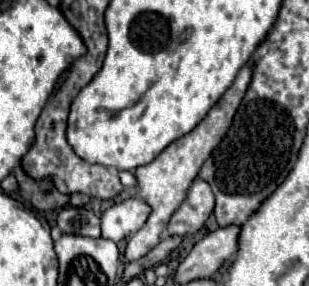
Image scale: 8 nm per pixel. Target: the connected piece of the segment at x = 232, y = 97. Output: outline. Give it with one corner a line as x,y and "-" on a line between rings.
247,61
247,63
239,69
239,73
237,73
233,85
231,85
231,87
225,91
225,95
219,99
219,101
223,101
223,103
217,103
217,105
207,113
207,117
205,117
191,133
187,133
187,135
183,135
181,139
173,141
163,153
159,153
159,155
155,157
155,161
151,161
151,163
141,165
141,167
135,169
135,177
137,177
137,183
139,183
139,195
151,205
153,211
151,211
147,223
145,223
135,235
131,235
131,239
129,239
129,243
127,243
127,249
125,249
125,261
127,261
127,263
131,263
131,261
135,261
135,259
139,259
139,257
143,257
143,255
147,255
147,253
161,241
161,235
163,235
163,231
165,231
165,225
167,225
169,217
175,213
175,209
177,209
177,207
181,205
181,201
185,199
187,189
189,189
189,185
193,183
193,179
197,177
197,173
199,173
201,165
205,163
205,159
211,155
211,151
219,145
221,137
223,137
223,135
227,133
227,129
231,127
233,115
235,115
237,107
241,105
241,99
243,99
247,87
249,87
249,83
251,83
251,61

